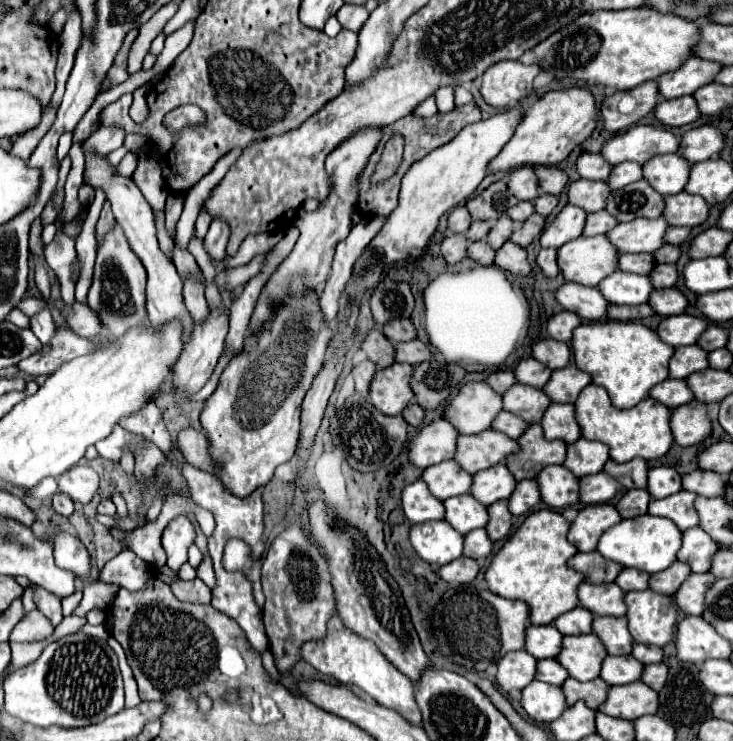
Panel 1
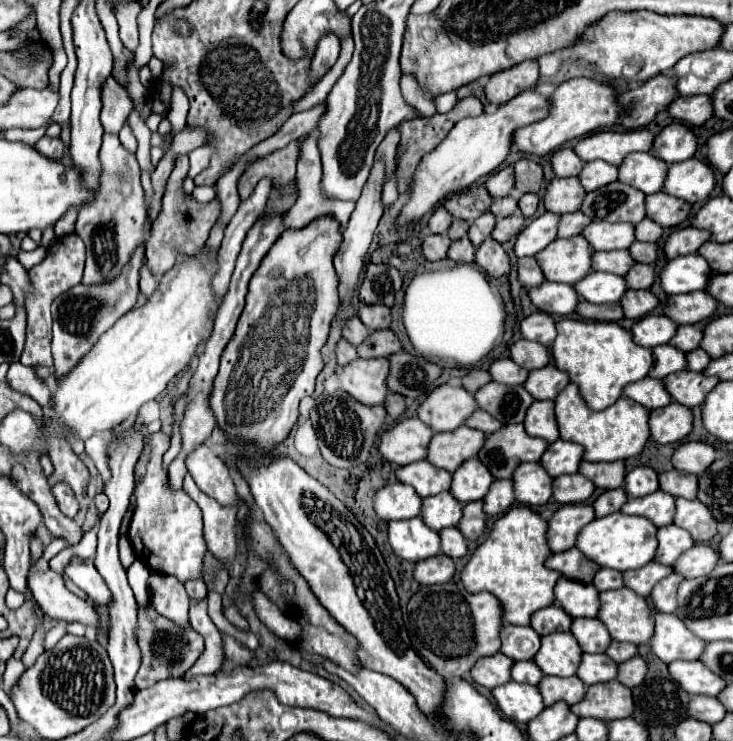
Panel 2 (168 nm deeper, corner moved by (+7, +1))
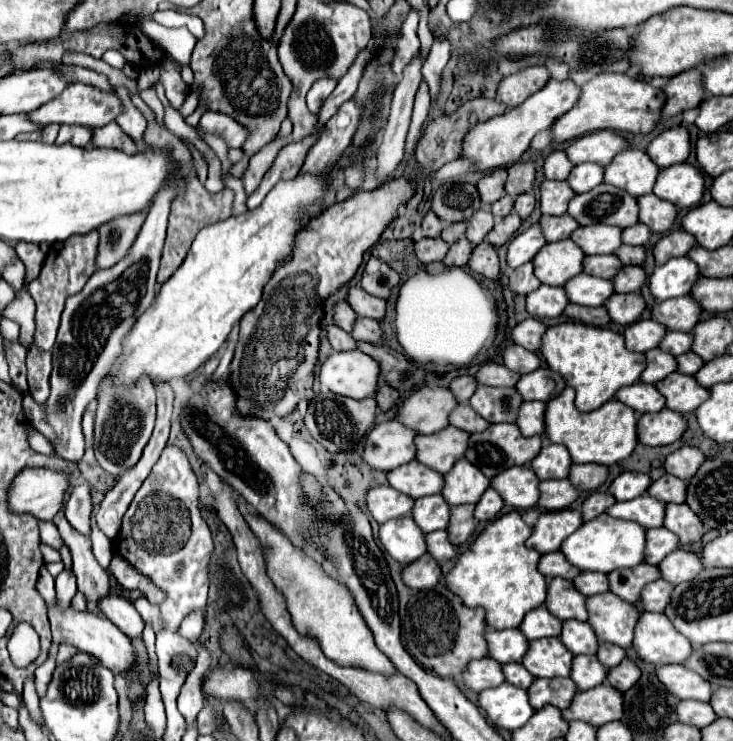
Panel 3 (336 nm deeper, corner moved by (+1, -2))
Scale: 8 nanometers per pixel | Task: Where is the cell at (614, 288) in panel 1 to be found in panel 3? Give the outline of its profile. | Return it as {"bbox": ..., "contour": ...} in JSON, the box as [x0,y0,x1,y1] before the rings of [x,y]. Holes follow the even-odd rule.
{"bbox":[563,273,613,307],"contour":[[[585,273],[575,275],[563,285],[569,303],[575,305],[587,305],[587,307],[599,307],[607,301],[607,297],[613,295],[613,285],[607,279],[591,277]]]}

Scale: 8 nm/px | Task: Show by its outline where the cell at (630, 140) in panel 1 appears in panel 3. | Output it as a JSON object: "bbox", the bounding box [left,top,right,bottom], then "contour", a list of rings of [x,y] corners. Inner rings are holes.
{"bbox":[565,131,629,167],"contour":[[[595,131],[591,135],[583,135],[575,139],[565,149],[565,153],[573,165],[591,161],[605,167],[611,161],[611,157],[615,157],[615,153],[623,151],[625,147],[629,147],[629,143],[621,135],[613,131]]]}

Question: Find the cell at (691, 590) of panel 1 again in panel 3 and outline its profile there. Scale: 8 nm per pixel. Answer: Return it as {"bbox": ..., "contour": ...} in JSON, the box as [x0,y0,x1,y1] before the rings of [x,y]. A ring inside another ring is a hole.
{"bbox":[641,579,673,613],"contour":[[[663,579],[647,583],[641,589],[641,605],[643,605],[643,609],[663,613],[663,609],[667,607],[667,601],[671,599],[671,589],[673,589],[673,585],[667,585]]]}

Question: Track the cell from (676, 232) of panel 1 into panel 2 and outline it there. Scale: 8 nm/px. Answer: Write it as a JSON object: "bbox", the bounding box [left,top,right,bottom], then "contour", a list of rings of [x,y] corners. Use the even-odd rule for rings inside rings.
{"bbox":[637,218,663,242],"contour":[[[643,218],[637,224],[637,240],[641,240],[641,242],[657,242],[661,236],[663,236],[663,228],[657,222],[653,222],[649,218]]]}

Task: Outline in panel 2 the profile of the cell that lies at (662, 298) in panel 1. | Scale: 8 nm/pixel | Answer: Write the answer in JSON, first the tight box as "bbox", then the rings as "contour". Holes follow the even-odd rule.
{"bbox":[621,290,659,320],"contour":[[[629,290],[625,298],[621,300],[621,306],[625,306],[625,318],[639,320],[645,314],[651,314],[659,304],[659,298],[651,290]]]}

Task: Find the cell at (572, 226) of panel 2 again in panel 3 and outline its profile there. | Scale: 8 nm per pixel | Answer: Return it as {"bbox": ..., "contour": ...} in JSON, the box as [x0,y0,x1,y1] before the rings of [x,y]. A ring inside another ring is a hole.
{"bbox":[539,215,575,241],"contour":[[[543,215],[539,219],[539,227],[543,229],[543,237],[545,241],[559,241],[559,239],[567,239],[573,231],[575,231],[575,221],[571,221],[571,217],[567,215],[559,215],[559,217],[551,217],[551,215]]]}

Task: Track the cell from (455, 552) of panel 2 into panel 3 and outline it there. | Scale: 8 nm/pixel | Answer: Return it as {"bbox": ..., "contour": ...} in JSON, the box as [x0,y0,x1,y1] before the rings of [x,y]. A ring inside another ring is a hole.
{"bbox":[425,531,455,561],"contour":[[[433,531],[425,535],[425,543],[427,543],[427,553],[431,557],[435,557],[435,561],[443,561],[443,559],[453,559],[455,557],[455,547],[447,541],[447,533],[445,531]]]}

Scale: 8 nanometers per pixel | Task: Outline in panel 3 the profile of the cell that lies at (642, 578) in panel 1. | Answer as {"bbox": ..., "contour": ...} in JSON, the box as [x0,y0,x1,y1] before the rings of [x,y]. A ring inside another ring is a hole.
{"bbox":[573,573,607,595],"contour":[[[579,573],[573,579],[573,587],[583,595],[597,595],[607,591],[607,577],[605,573]]]}

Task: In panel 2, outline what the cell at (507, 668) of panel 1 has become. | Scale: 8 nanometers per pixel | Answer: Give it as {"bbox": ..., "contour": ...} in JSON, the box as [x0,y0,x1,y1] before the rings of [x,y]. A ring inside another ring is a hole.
{"bbox":[473,652,515,690],"contour":[[[497,652],[489,658],[481,658],[475,666],[473,666],[473,680],[489,690],[507,684],[511,680],[511,668],[513,668],[515,660],[511,660],[509,656]]]}

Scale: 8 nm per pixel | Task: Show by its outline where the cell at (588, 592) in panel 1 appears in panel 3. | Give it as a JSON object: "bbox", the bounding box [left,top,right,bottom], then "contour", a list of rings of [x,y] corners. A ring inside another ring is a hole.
{"bbox":[545,577,587,621],"contour":[[[563,577],[549,579],[545,607],[551,615],[555,615],[561,621],[567,621],[567,619],[587,621],[585,597],[577,589],[573,589],[571,581]]]}

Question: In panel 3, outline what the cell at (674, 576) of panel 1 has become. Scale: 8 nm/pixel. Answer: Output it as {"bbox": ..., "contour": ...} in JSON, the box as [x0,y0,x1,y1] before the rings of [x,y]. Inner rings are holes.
{"bbox":[607,565,659,603],"contour":[[[635,565],[629,569],[617,569],[607,573],[609,579],[609,591],[615,593],[617,597],[623,597],[625,601],[637,603],[639,601],[639,593],[643,589],[643,585],[659,579],[659,569],[655,565]]]}

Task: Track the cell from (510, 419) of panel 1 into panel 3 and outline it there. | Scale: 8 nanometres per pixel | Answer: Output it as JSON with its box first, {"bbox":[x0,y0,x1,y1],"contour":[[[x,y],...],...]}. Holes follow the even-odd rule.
{"bbox":[449,403,487,433],"contour":[[[459,403],[451,415],[449,415],[449,425],[463,429],[467,433],[479,433],[483,429],[487,429],[487,421],[483,421],[483,417],[479,417],[467,403]]]}

